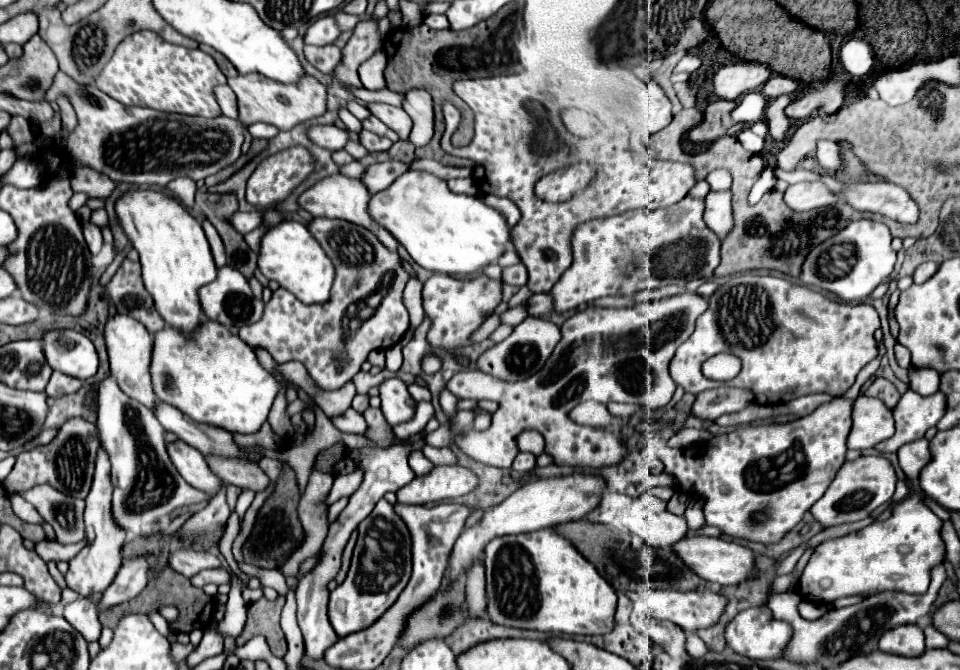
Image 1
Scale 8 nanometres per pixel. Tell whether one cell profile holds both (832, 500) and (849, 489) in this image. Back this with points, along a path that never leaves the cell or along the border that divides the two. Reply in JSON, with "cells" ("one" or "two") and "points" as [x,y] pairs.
{"cells":"one","points":[[842,492]]}

